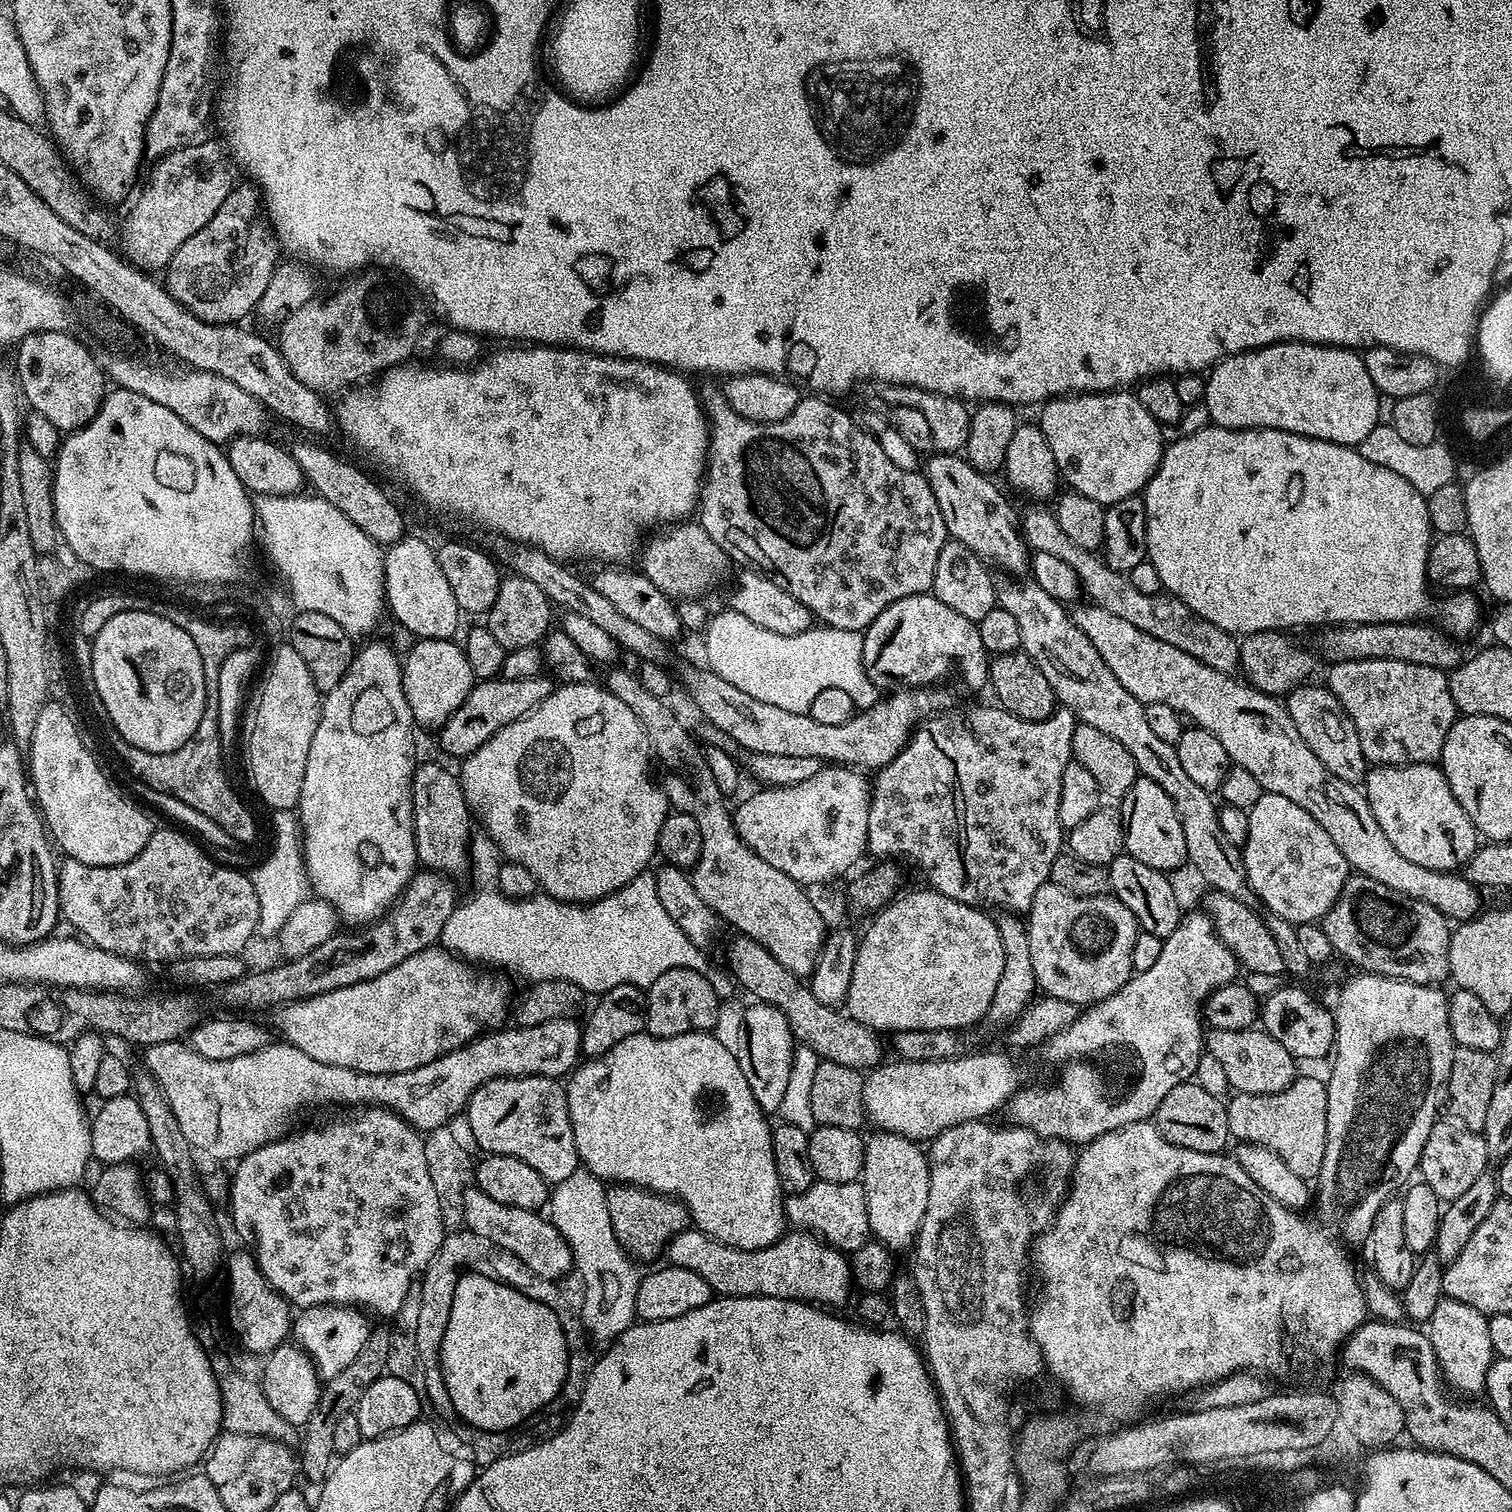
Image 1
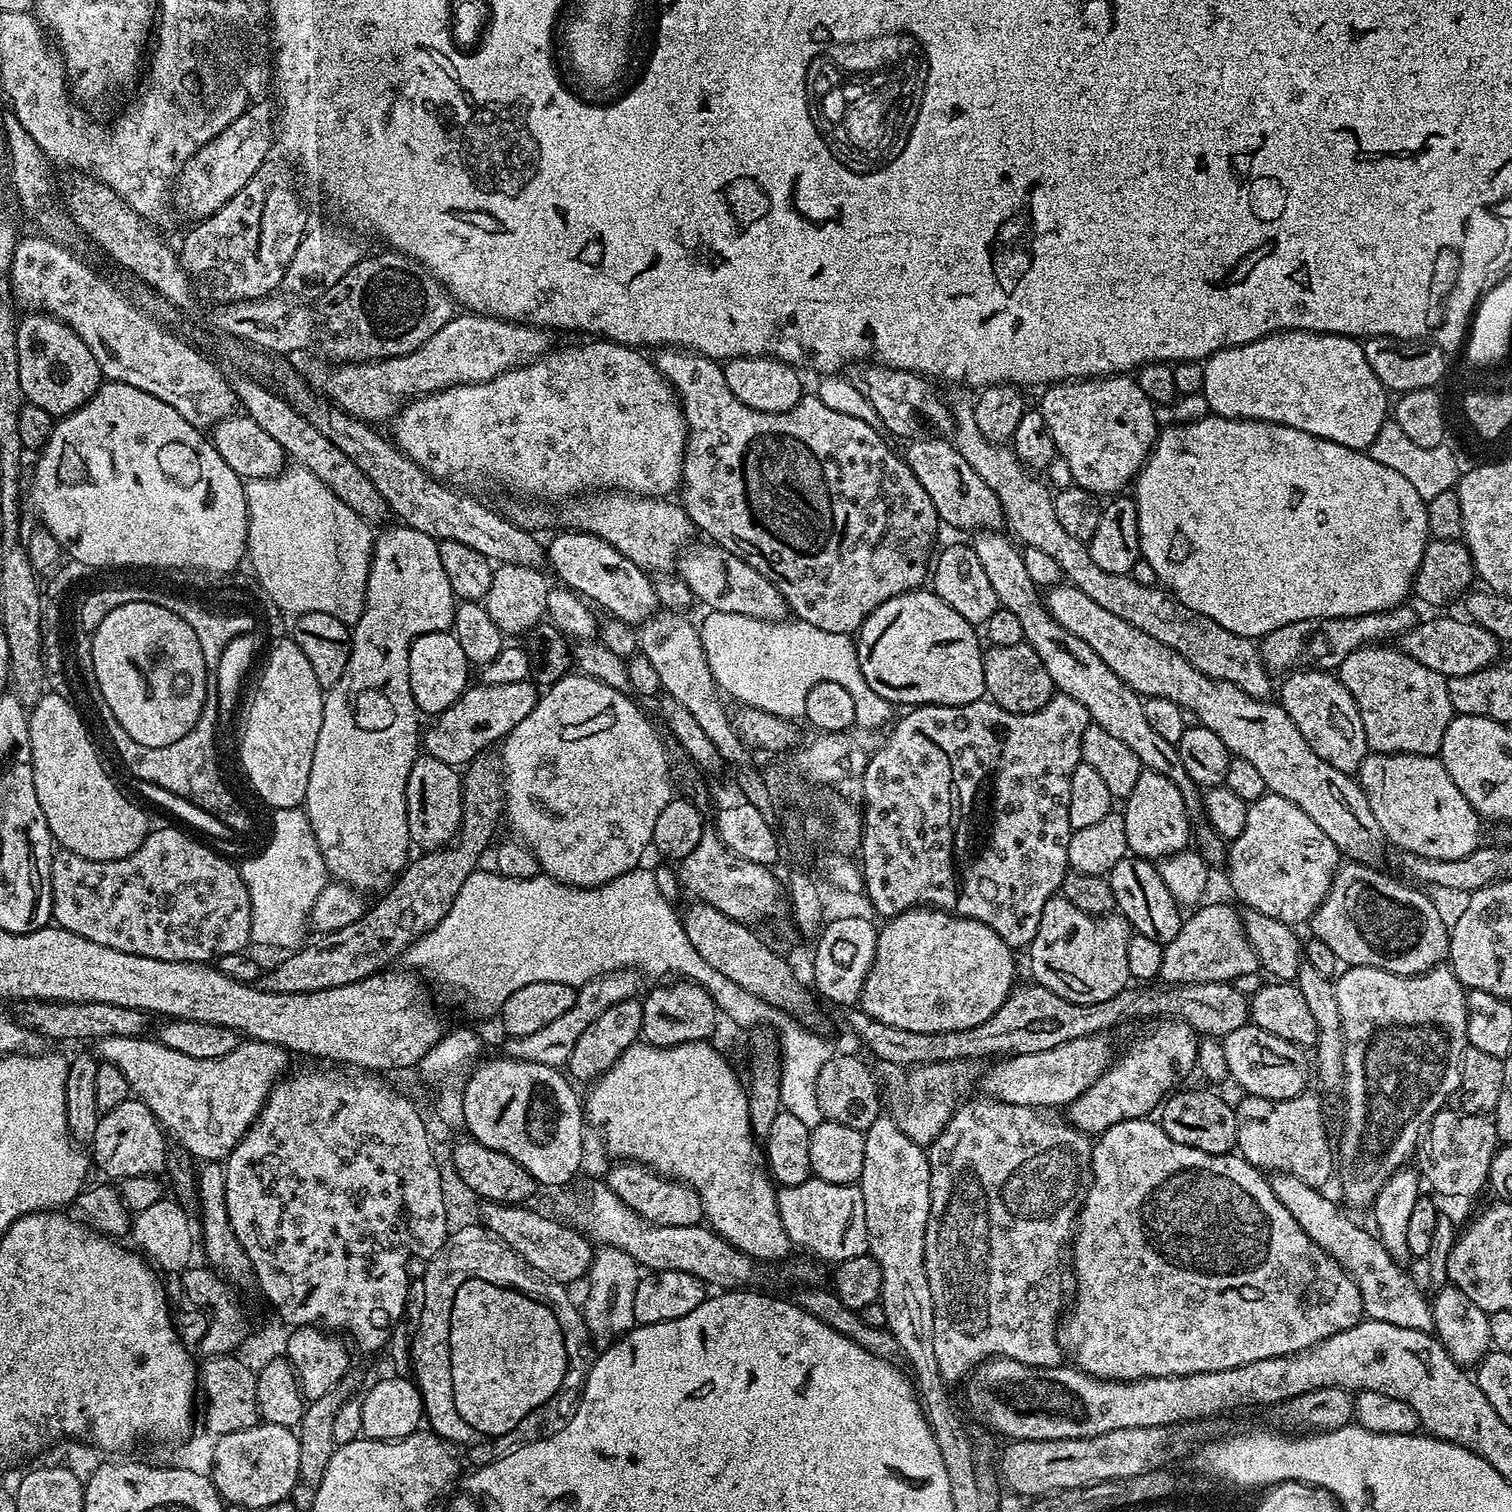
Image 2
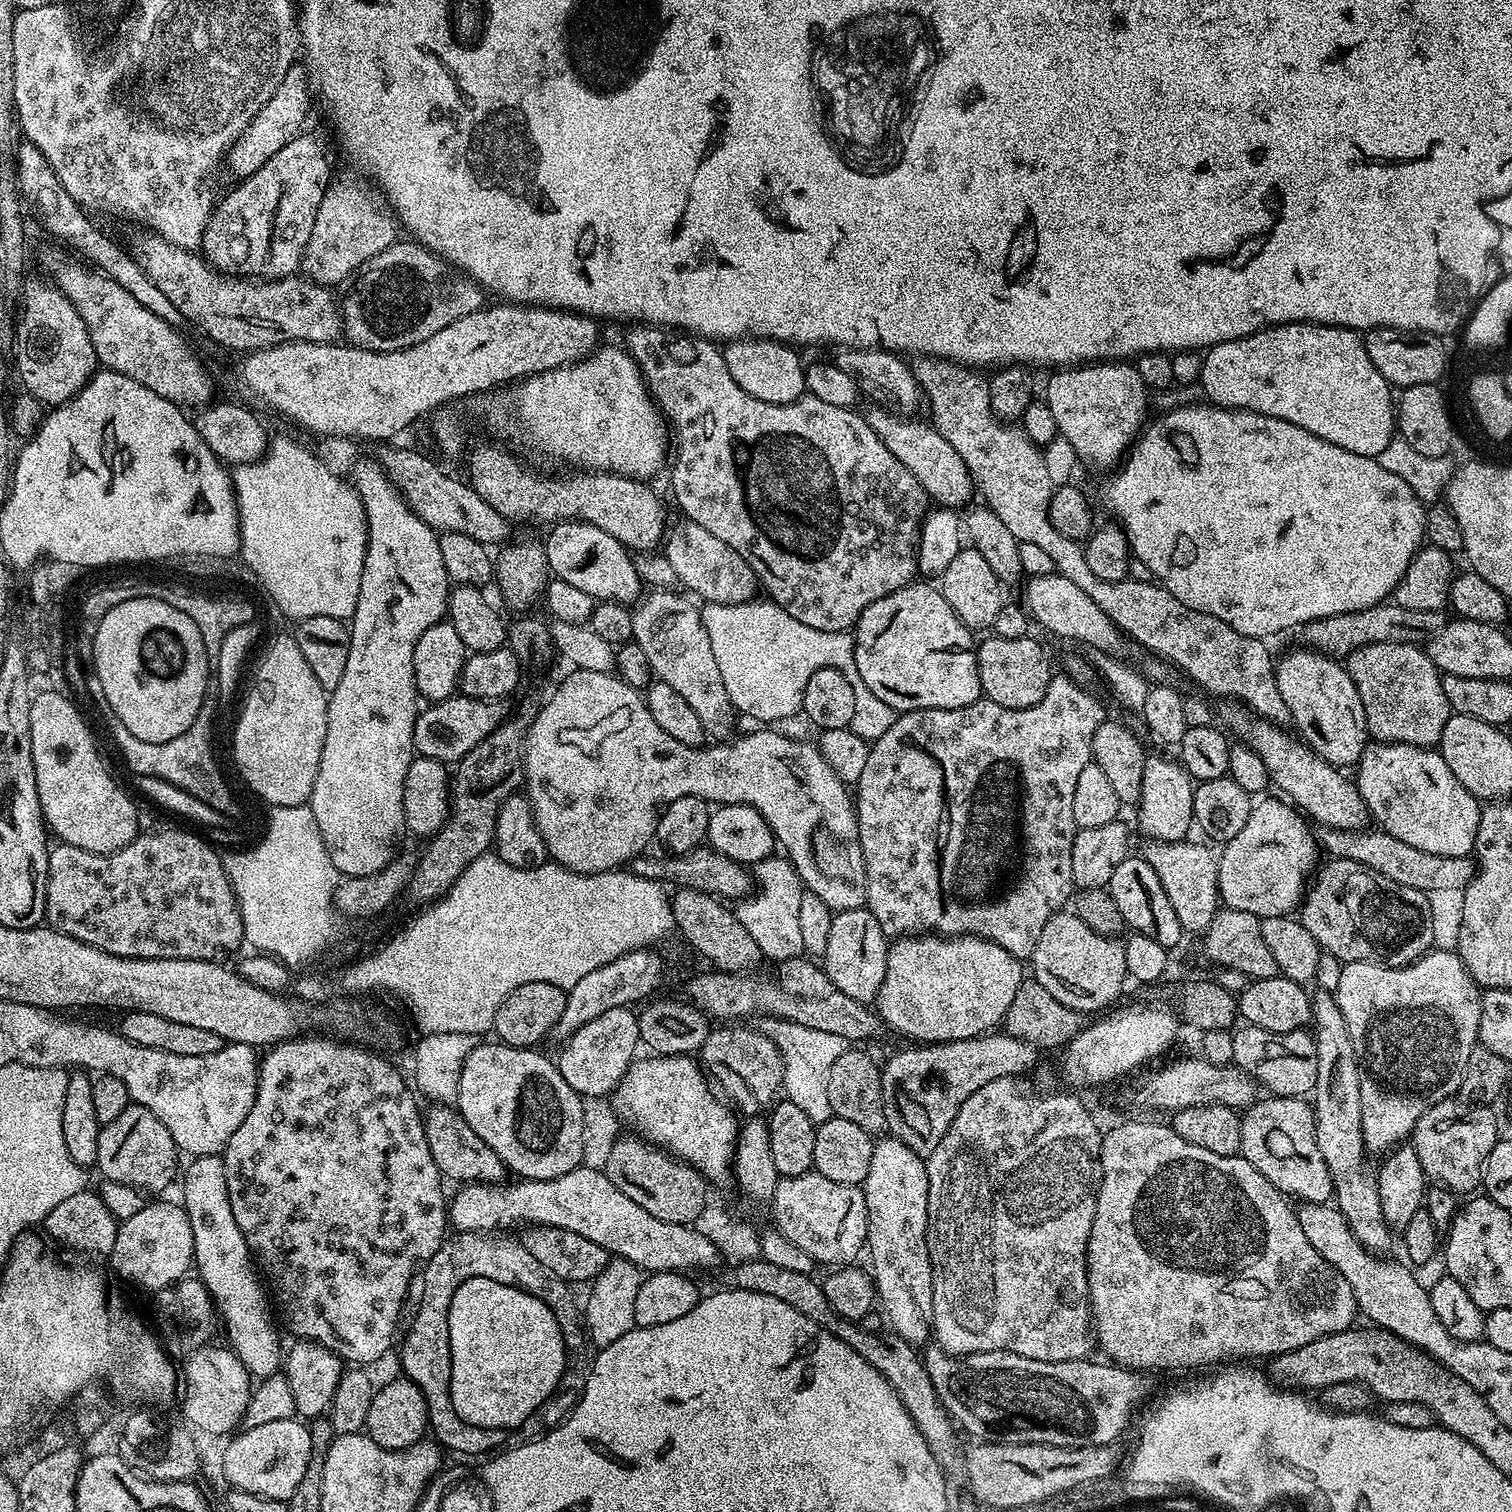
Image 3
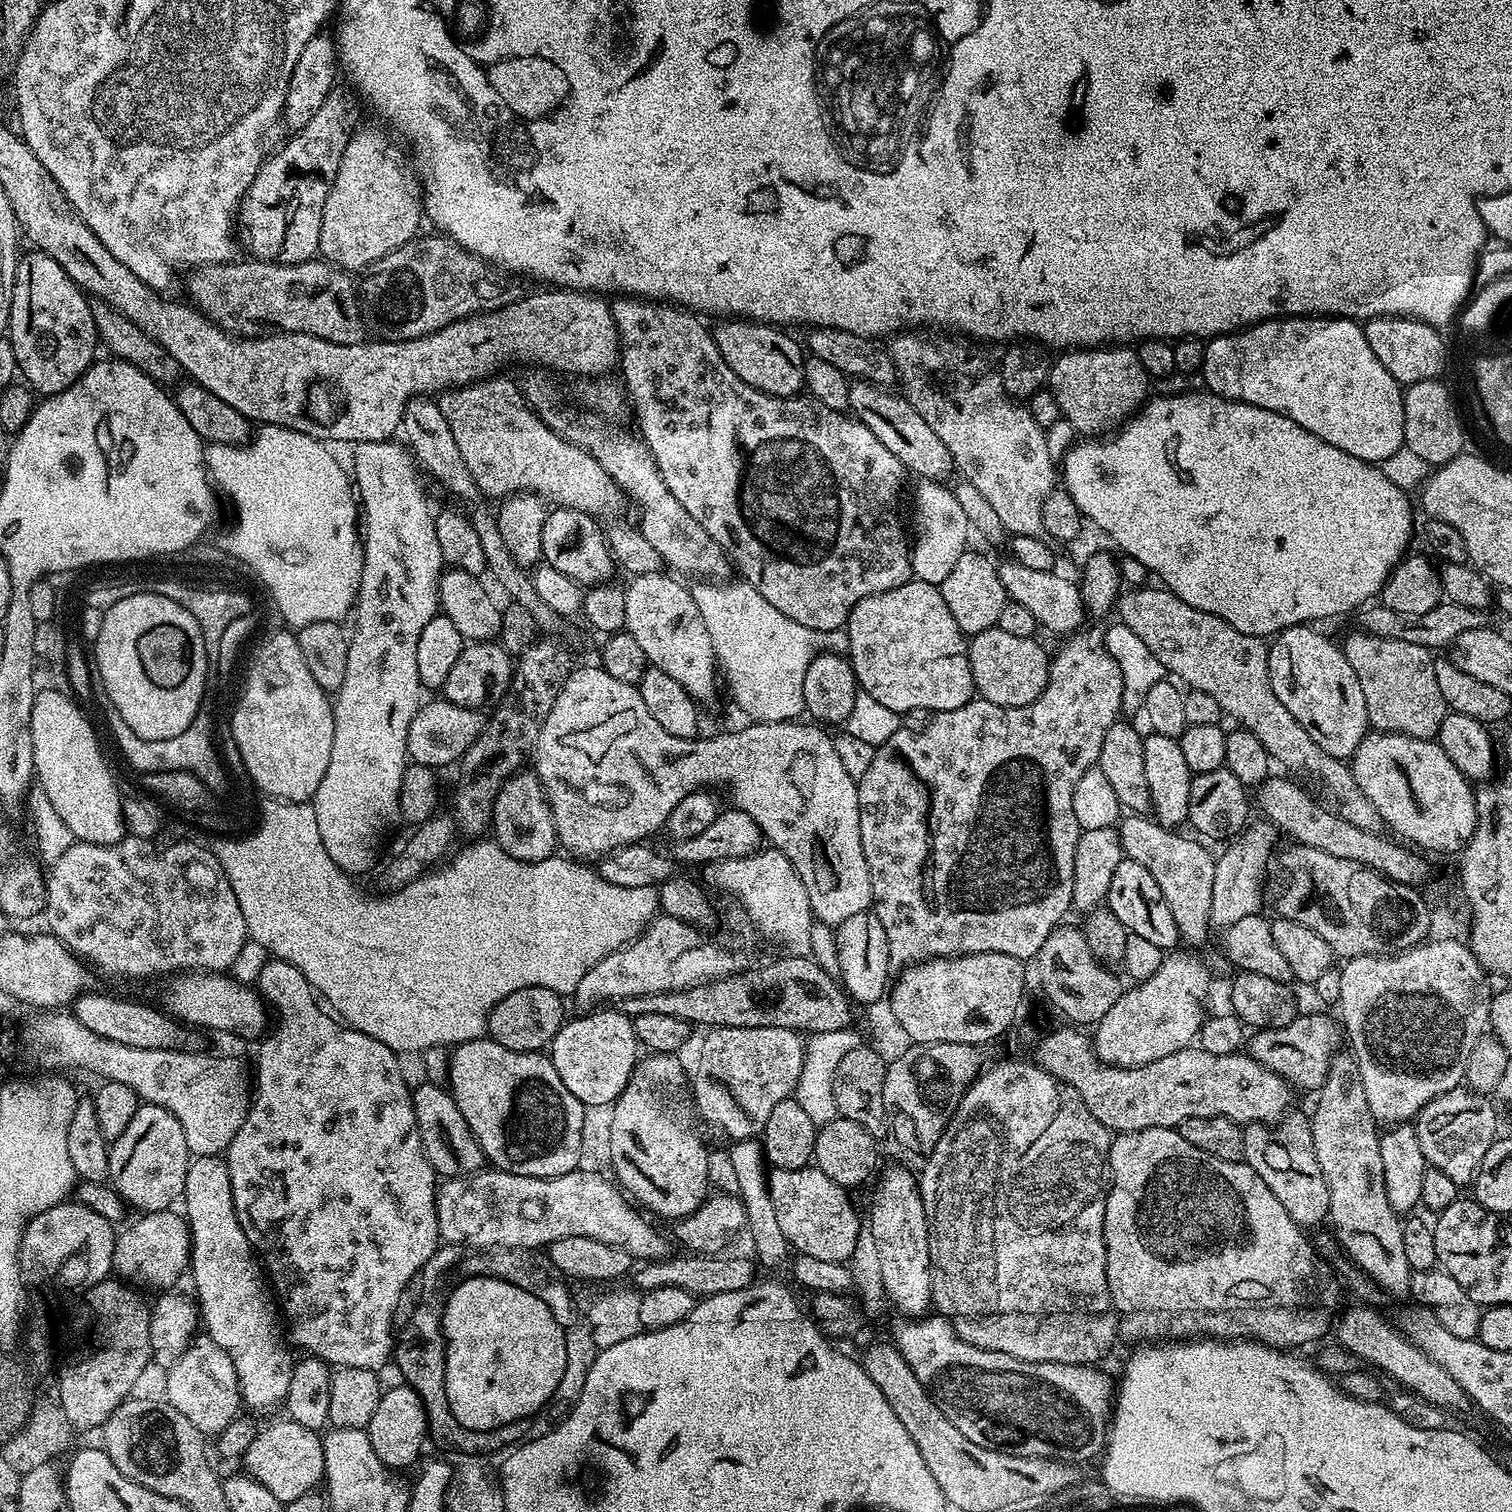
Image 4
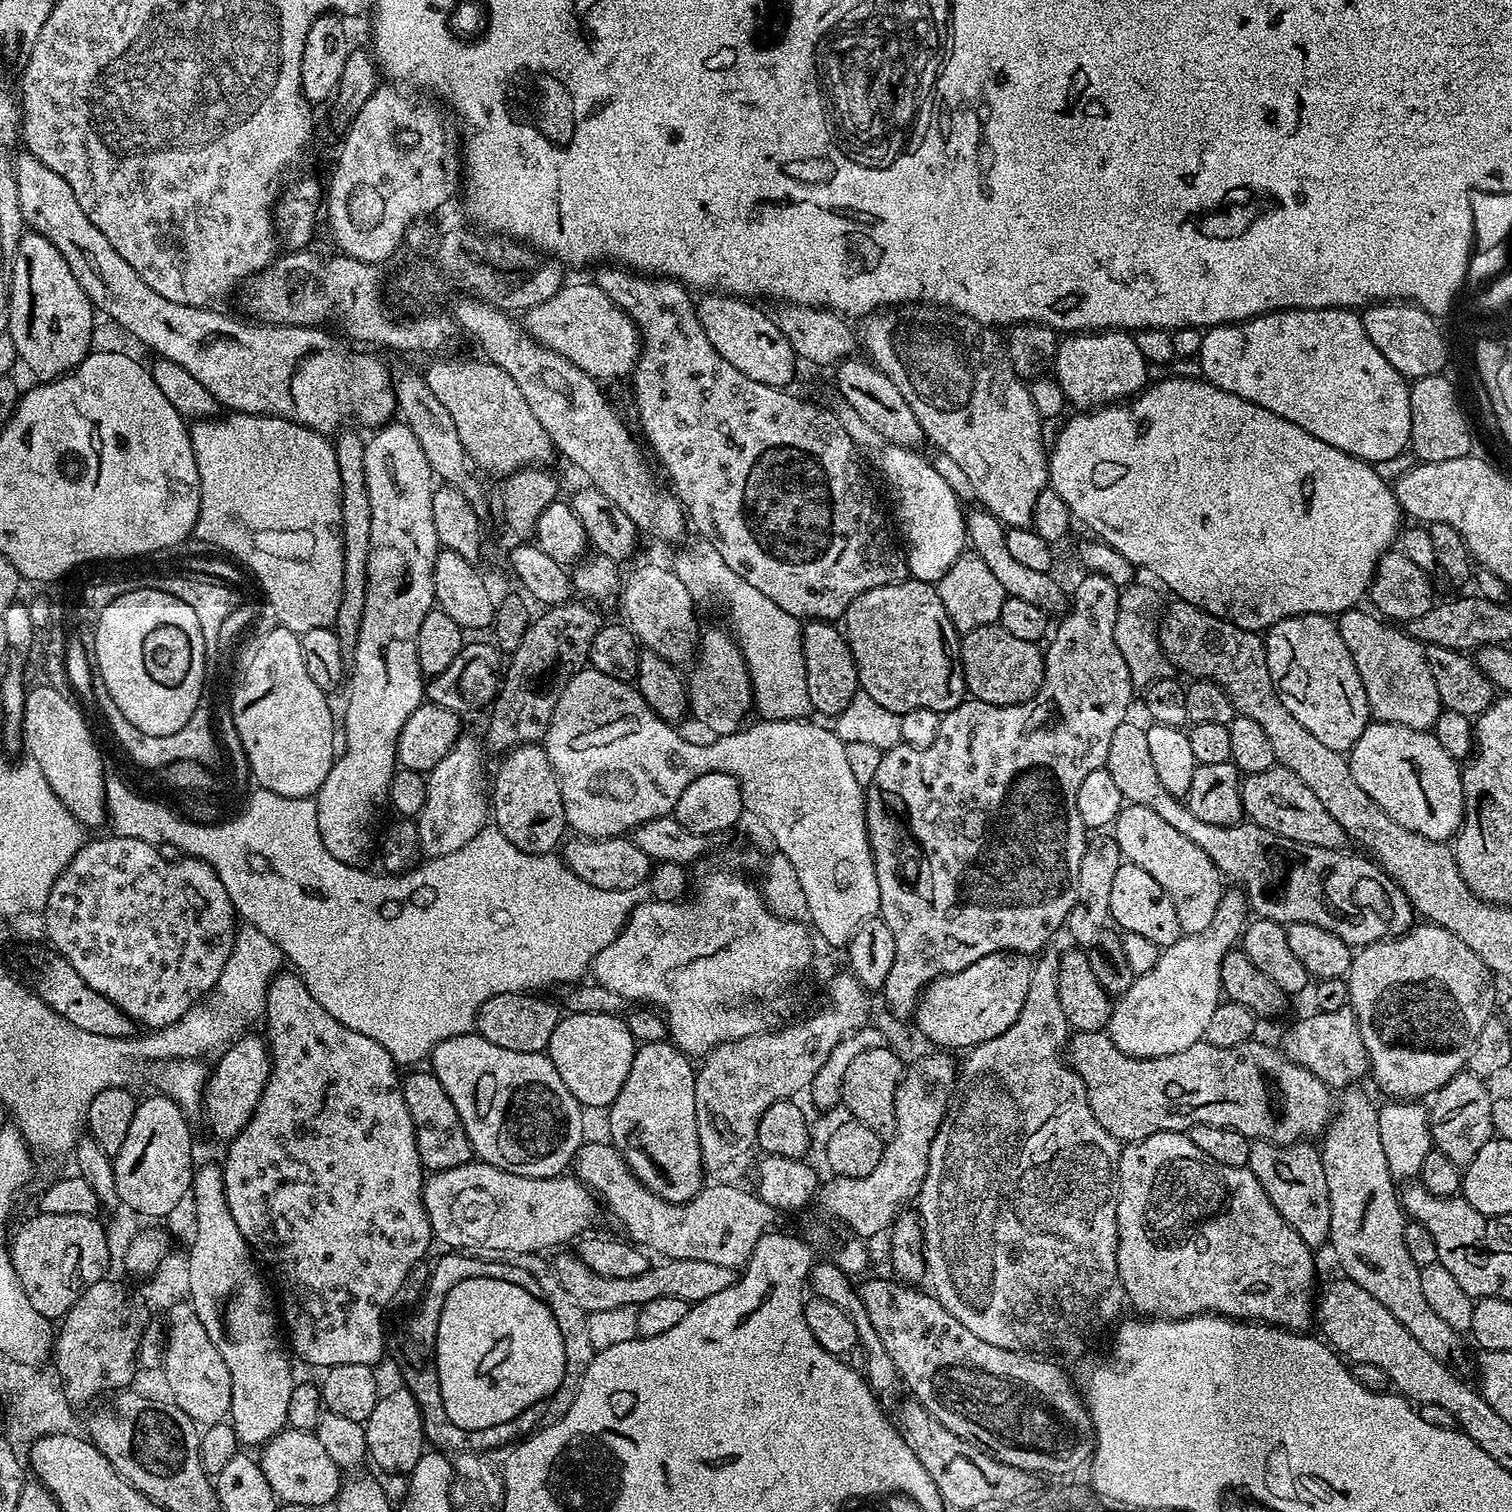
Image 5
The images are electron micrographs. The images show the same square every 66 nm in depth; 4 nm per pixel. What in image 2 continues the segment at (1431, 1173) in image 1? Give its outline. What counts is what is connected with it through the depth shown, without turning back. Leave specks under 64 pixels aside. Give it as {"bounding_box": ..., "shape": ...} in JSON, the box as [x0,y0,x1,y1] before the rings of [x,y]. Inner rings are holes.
{"bounding_box":[1414,1106,1497,1197],"shape":[[[1448,1106],[1425,1128],[1414,1153],[1414,1167],[1423,1183],[1427,1187],[1429,1184],[1437,1197],[1476,1196],[1488,1184],[1490,1166],[1497,1151],[1495,1119],[1463,1110],[1455,1112],[1452,1106]]]}

